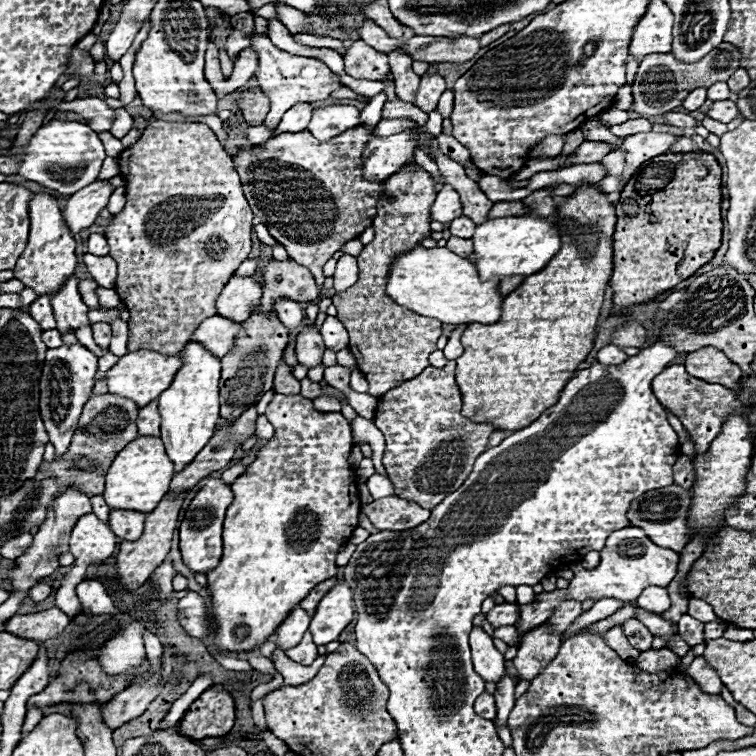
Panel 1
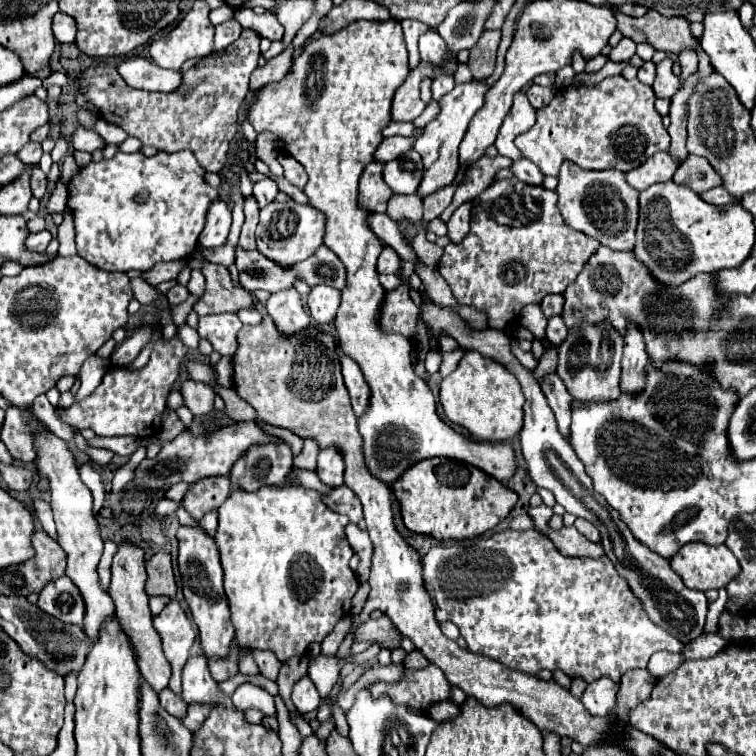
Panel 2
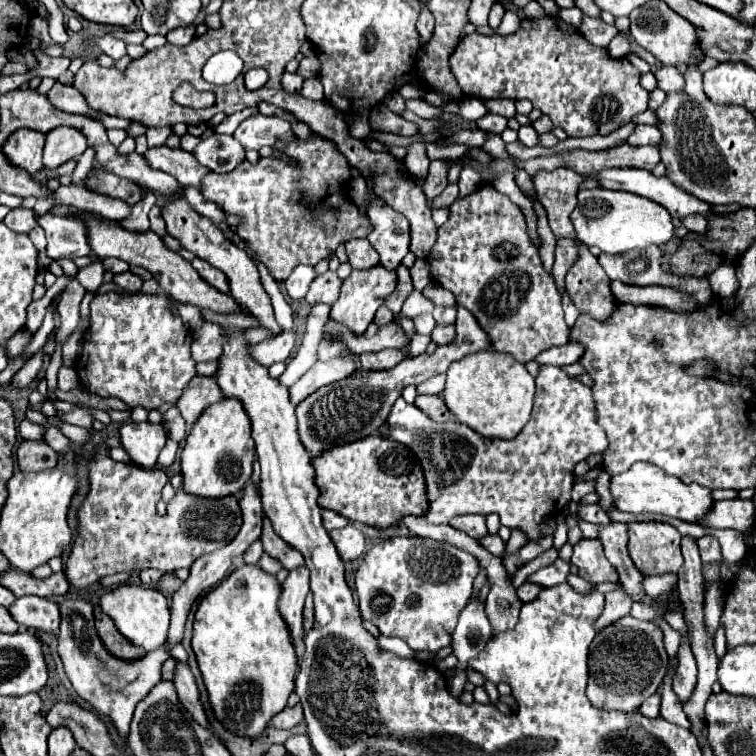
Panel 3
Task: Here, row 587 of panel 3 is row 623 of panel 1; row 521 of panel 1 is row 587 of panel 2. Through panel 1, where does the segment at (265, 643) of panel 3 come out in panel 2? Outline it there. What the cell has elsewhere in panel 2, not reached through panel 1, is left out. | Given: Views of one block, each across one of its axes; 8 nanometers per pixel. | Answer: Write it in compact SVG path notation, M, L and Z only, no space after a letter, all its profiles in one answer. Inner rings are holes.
M264 486L262 490L254 490L254 492L246 492L246 490L234 490L226 502L218 508L218 530L216 530L216 546L220 550L220 560L222 560L222 568L224 568L224 590L230 602L230 610L232 610L232 622L236 628L236 642L240 646L250 646L250 648L258 648L258 650L272 650L280 662L286 662L294 656L304 656L308 646L312 642L322 642L338 624L338 620L342 616L346 616L350 612L350 600L358 590L358 578L356 574L350 570L348 562L354 556L354 550L350 548L348 540L346 540L346 524L350 522L344 514L338 514L334 510L330 510L330 506L326 506L324 502L326 494L318 492L318 490L306 490L300 486Z

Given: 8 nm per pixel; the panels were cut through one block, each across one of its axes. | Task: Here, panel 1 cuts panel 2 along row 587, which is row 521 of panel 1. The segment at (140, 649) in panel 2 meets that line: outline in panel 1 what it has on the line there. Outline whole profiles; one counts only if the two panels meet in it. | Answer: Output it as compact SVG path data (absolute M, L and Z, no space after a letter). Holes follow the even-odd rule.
M112 510L110 512L110 528L122 540L138 540L144 530L144 512L134 510Z

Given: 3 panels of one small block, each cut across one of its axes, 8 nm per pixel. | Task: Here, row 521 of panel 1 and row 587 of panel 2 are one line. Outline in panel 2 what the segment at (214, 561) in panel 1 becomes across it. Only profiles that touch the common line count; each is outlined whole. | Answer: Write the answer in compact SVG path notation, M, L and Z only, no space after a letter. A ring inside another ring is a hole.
M184 528L178 530L180 554L178 554L178 568L182 574L182 592L192 610L192 618L198 626L200 646L206 658L226 658L230 654L234 642L234 626L230 620L230 606L224 594L224 572L218 558L218 548L210 536L206 536L200 528Z

